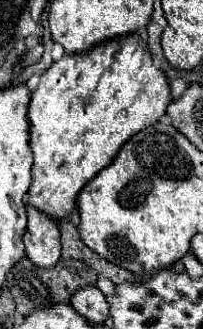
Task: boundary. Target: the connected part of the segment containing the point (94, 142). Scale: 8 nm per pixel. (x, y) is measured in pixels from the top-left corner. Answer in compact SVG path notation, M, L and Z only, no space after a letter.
M138 34L110 40L82 54L64 54L62 60L54 62L40 76L36 90L30 94L26 116L30 124L30 148L34 154L34 164L28 204L54 220L70 218L76 210L80 190L114 160L118 150L134 134L150 124L156 124L170 102L172 96L168 80L162 70L154 68L150 52L138 46Z

